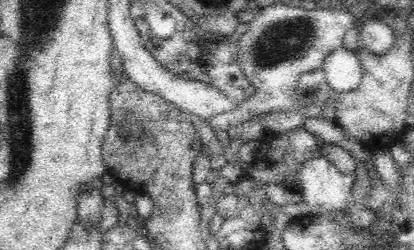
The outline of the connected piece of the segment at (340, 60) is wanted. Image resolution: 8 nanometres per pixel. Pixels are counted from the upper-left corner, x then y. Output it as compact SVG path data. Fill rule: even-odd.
M343 46L325 57L322 69L329 87L337 93L357 88L363 74L357 51L350 52Z

